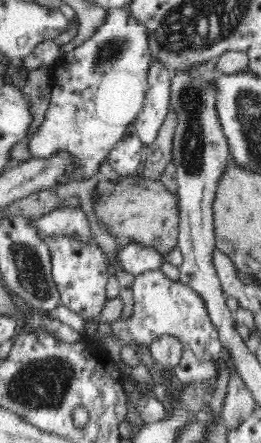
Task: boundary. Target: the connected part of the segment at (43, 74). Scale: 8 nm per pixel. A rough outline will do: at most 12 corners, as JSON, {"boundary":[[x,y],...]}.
{"boundary":[[48,67],[27,73],[20,89],[33,115],[27,136],[44,119],[51,94]]}

